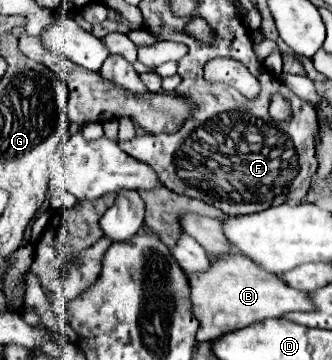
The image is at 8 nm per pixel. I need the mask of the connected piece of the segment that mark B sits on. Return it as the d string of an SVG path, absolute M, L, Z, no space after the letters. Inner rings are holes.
M228 254L216 258L206 272L198 272L190 276L190 300L194 306L194 316L200 322L196 340L206 342L228 332L246 328L254 322L262 322L266 318L282 318L288 312L310 312L316 308L308 300L308 292L290 288L276 274L264 272L256 268L252 260L240 254Z

